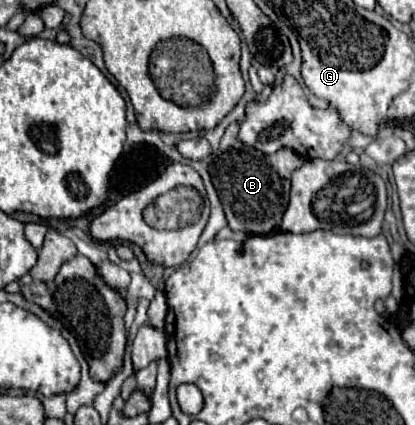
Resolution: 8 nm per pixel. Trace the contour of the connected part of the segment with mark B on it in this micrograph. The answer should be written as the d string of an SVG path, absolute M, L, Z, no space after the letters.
M233 123L227 127L221 147L215 153L215 167L211 165L211 181L217 189L217 195L223 203L229 227L233 231L241 229L245 233L265 235L279 227L281 217L285 213L287 201L289 201L289 179L291 173L305 163L303 157L299 157L291 149L279 149L273 155L265 155L237 137L239 125Z

